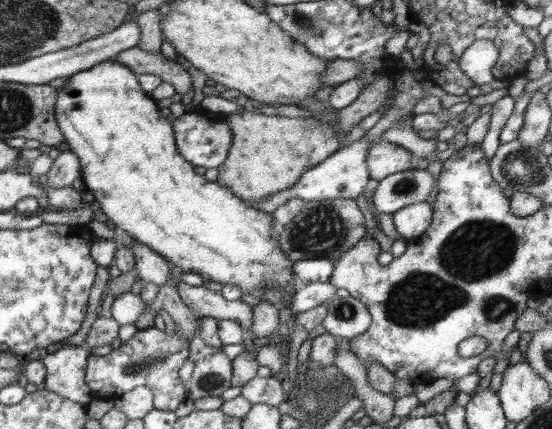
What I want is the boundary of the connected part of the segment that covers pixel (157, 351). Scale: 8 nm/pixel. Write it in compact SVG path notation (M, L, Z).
M159 328L138 330L128 341L109 354L90 354L85 368L85 382L94 398L115 399L138 387L147 387L155 396L154 408L174 412L187 398L187 390L179 378L179 368L189 356L190 342L181 335Z

